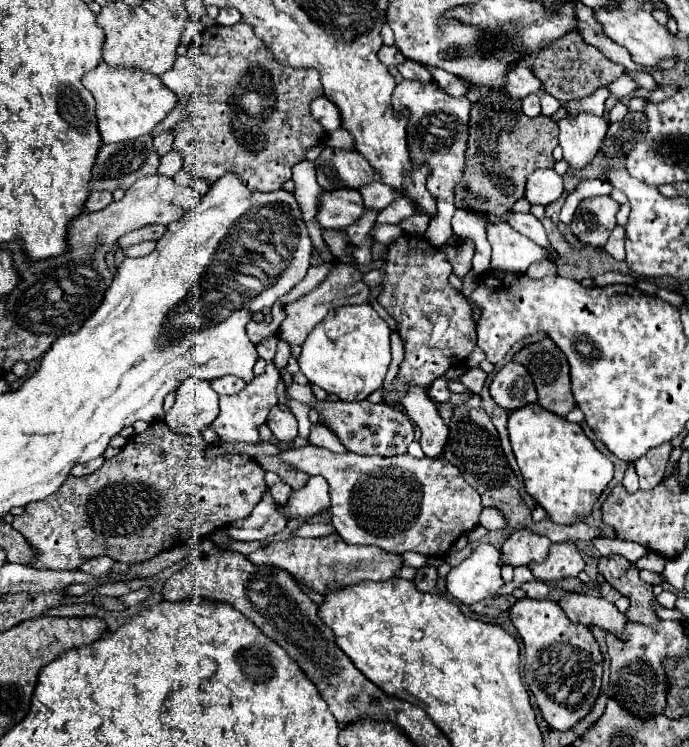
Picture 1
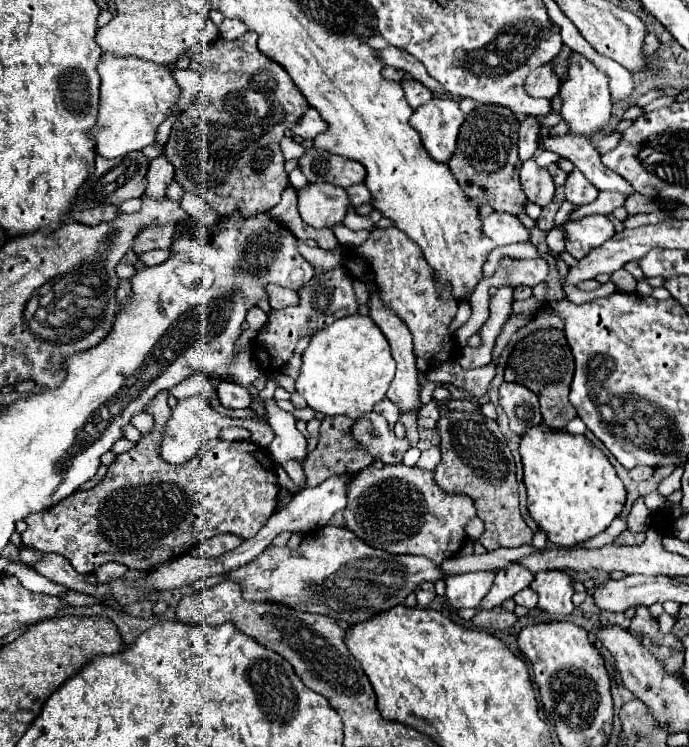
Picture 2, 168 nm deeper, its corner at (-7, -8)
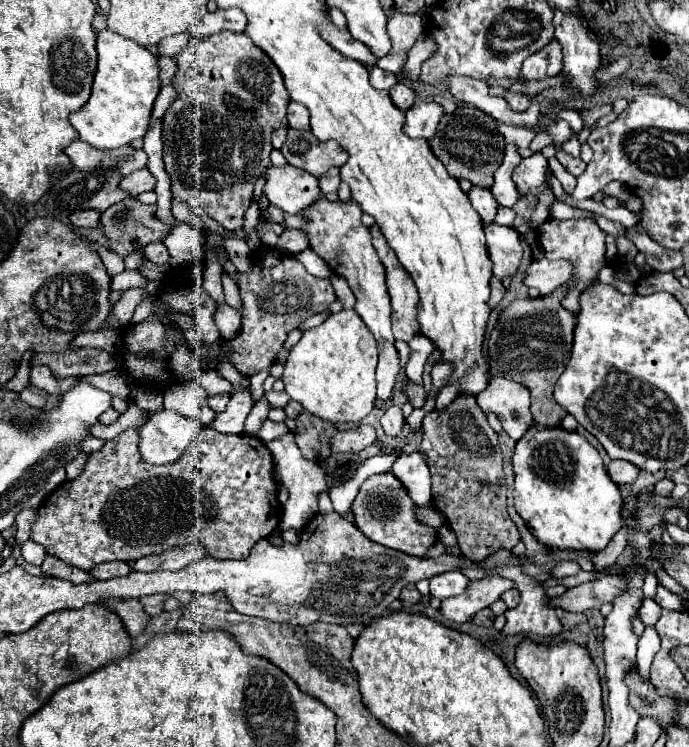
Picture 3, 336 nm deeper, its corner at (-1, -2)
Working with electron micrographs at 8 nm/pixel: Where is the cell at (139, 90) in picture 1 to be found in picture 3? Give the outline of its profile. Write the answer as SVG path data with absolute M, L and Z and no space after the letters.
M98 32L98 72L94 76L94 86L90 100L74 114L70 114L70 124L76 128L80 140L96 148L118 148L130 144L134 138L146 134L152 104L160 92L158 80L158 56L124 38L116 32Z

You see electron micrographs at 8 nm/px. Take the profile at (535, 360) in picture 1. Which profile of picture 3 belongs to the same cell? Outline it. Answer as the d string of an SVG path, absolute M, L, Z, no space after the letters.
M559 286L548 296L540 296L534 300L514 300L500 312L498 322L488 340L490 374L524 384L530 390L534 422L544 428L560 426L564 416L568 414L554 400L554 386L570 358L576 326L576 316L560 306L560 298L565 295L566 289Z

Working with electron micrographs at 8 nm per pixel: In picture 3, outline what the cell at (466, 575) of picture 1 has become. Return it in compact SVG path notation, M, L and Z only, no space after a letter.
M448 570L438 576L432 576L428 582L430 582L430 594L438 600L444 600L450 596L462 594L462 590L468 588L470 580L458 570Z

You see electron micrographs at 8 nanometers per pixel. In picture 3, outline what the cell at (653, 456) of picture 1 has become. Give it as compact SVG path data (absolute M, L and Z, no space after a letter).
M610 460L606 464L606 472L610 476L612 482L616 484L634 484L636 476L638 476L638 468L632 466L630 462L624 462L624 460Z

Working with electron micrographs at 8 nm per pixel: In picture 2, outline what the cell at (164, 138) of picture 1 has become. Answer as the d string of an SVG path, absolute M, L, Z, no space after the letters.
M160 154L158 158L150 160L150 168L148 168L148 188L146 194L150 196L164 196L166 194L166 186L172 182L174 178L174 166L170 164L170 160L166 158L166 154Z

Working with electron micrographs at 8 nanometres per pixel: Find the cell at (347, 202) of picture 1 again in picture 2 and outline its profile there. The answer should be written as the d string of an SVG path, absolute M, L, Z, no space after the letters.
M308 184L308 188L298 190L298 208L306 224L314 228L334 228L346 218L350 198L344 188Z

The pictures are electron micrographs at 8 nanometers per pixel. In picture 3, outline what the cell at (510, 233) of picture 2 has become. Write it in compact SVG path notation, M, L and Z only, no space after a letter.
M472 186L472 188L468 190L468 200L470 200L470 204L476 208L476 212L480 214L482 220L486 220L486 222L492 222L492 220L494 220L494 214L496 214L498 204L496 204L496 200L494 200L494 196L490 194L488 188Z

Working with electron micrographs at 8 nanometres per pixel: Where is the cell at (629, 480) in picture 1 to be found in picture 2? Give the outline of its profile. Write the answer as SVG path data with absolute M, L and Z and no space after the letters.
M638 498L636 504L632 506L628 518L626 518L628 528L630 528L632 532L646 532L646 530L650 528L650 522L652 522L650 516L652 516L652 512L646 508L644 498Z

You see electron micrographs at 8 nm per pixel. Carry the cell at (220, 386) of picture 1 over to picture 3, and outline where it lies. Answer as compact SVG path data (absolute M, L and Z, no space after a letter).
M218 394L218 396L210 396L210 398L208 398L208 406L210 406L214 412L224 412L224 410L226 410L228 400L230 400L230 394Z

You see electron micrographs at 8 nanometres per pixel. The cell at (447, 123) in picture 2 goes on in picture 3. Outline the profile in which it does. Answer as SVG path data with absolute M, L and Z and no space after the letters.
M418 102L406 112L404 132L412 138L432 138L440 118L444 116L444 108L434 102Z

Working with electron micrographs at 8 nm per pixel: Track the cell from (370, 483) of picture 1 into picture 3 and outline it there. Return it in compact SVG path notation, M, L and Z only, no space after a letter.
M386 472L386 474L370 476L360 486L360 492L352 504L352 512L354 512L356 526L372 542L404 552L408 556L424 556L428 548L436 542L436 530L416 522L416 516L412 514L412 506L414 502L408 498L408 492L404 492L400 480L392 478L392 474Z

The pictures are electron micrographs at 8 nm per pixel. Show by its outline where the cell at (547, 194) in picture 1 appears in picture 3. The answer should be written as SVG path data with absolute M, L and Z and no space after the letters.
M532 154L530 158L522 160L514 168L512 180L516 182L518 190L530 190L530 188L544 184L546 170L548 170L548 160L542 154Z

